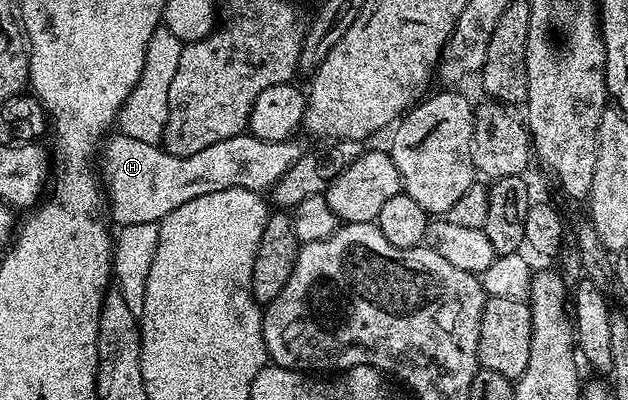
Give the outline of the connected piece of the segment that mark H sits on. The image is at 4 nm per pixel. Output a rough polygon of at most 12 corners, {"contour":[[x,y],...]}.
{"contour":[[123,134],[98,172],[117,225],[159,224],[202,194],[270,190],[289,138],[241,134],[175,156]]}

